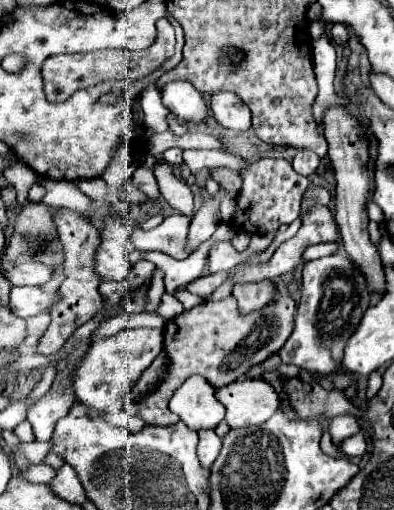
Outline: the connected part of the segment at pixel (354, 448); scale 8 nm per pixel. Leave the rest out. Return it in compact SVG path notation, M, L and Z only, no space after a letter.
M351 435L339 447L349 457L353 457L353 455L365 455L365 451L367 451L367 439L365 439L365 435Z

